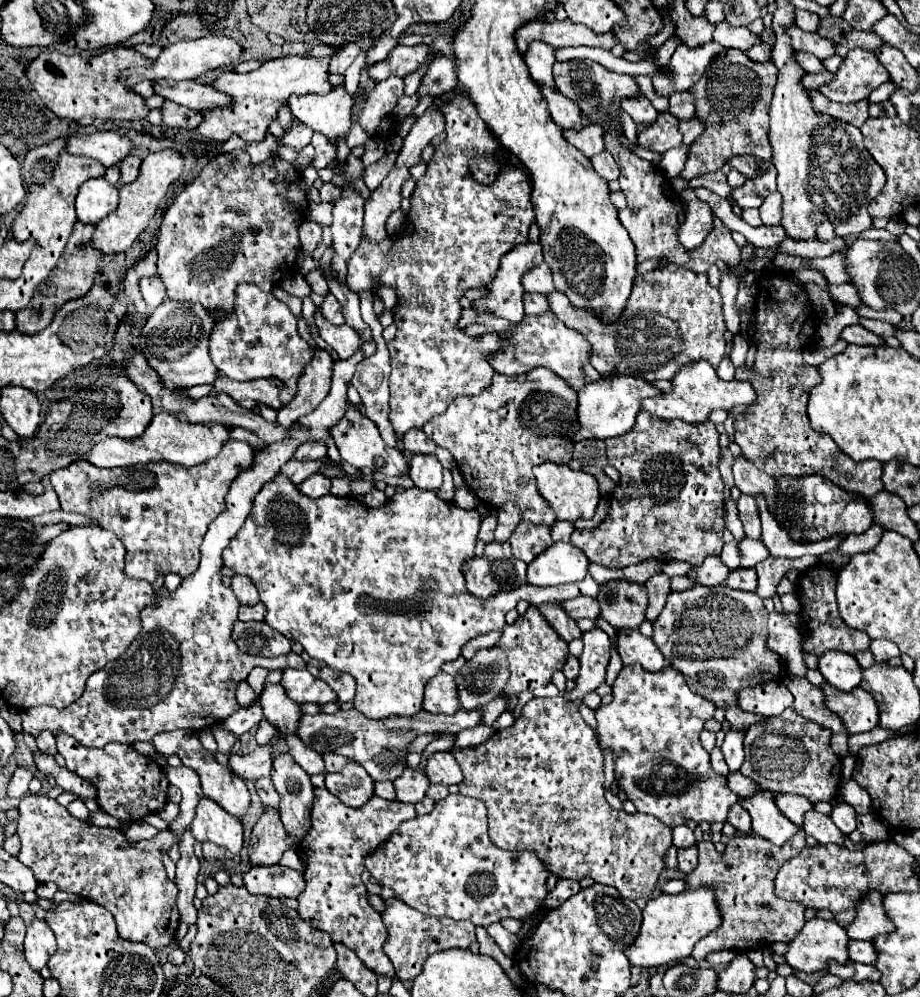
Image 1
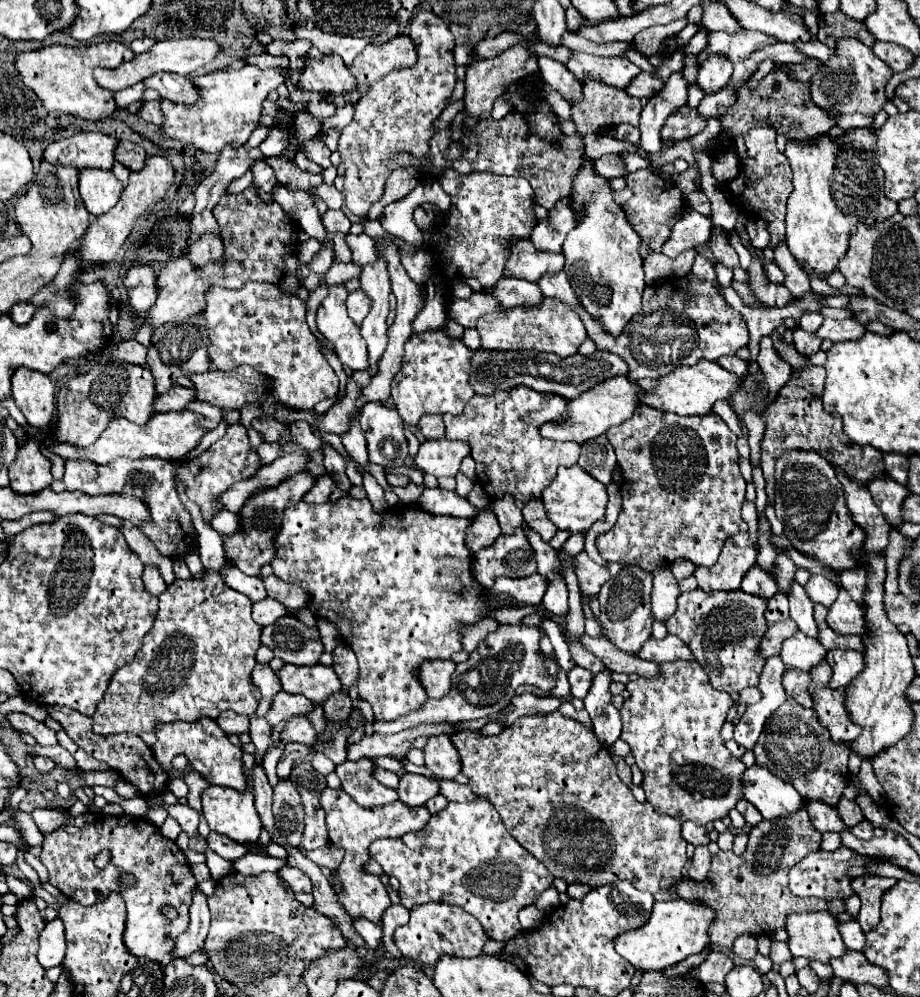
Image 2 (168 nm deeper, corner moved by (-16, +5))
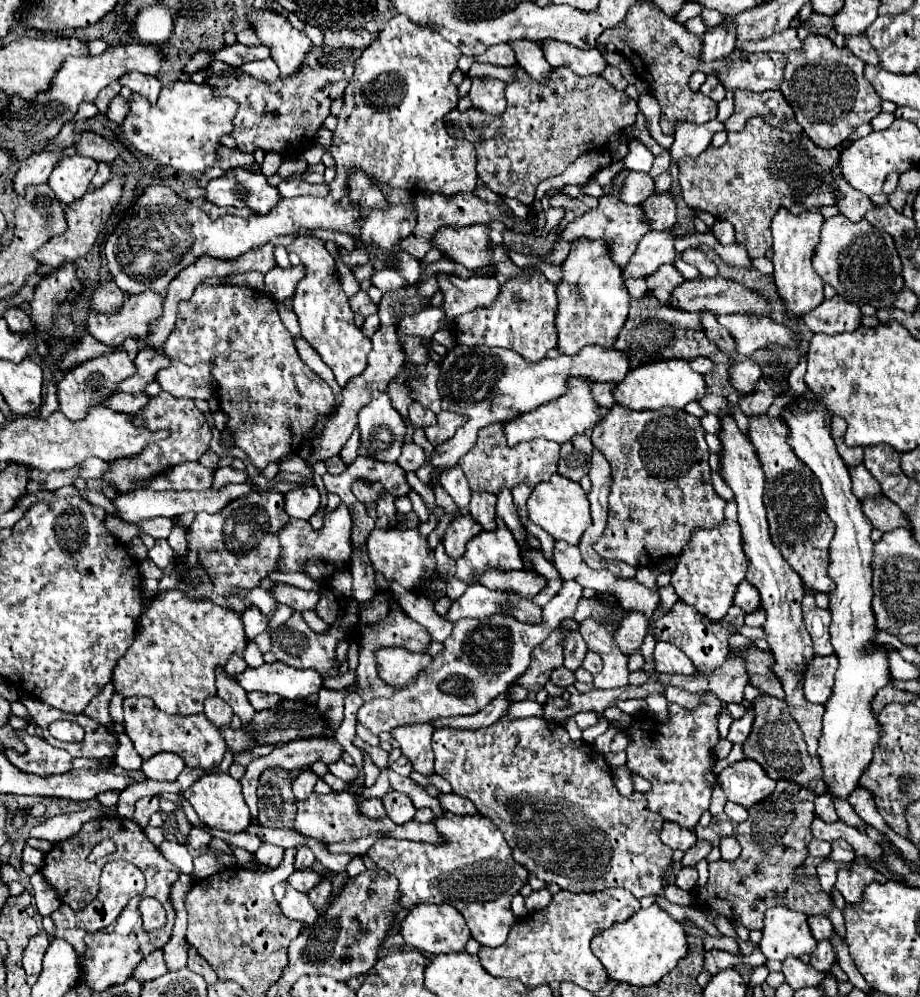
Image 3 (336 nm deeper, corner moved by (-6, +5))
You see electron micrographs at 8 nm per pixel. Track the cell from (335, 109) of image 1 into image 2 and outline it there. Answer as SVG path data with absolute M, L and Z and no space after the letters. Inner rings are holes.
M324 52L322 58L312 58L310 54L304 54L302 60L304 68L298 80L300 88L328 94L340 94L356 88L356 80L338 54Z

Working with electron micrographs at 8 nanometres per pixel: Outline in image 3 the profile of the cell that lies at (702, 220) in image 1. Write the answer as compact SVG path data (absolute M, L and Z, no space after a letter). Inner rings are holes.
M670 226L666 230L650 230L638 244L638 250L630 258L628 266L622 268L624 278L640 278L650 276L664 264L672 264L676 258L676 228Z

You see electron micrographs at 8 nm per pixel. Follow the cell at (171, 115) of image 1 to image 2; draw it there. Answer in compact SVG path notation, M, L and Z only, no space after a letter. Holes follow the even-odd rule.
M144 100L144 102L142 102L142 108L140 108L136 114L138 114L142 120L150 122L150 124L162 126L164 116L162 116L162 112L160 112L160 100L154 100L154 102Z

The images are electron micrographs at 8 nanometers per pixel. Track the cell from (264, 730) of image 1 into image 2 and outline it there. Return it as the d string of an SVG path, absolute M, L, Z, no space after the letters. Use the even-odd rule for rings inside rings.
M280 692L272 698L270 704L270 712L266 714L266 720L276 726L278 722L292 718L292 716L300 716L300 714L310 714L314 710L314 704L305 696L299 694L286 694Z

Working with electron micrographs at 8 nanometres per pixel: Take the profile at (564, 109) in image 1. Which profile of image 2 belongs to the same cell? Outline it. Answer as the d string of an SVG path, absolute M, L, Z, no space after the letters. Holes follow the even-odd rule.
M538 58L538 68L542 74L542 80L548 82L554 90L558 90L568 102L580 100L582 84L580 80L576 80L576 76L572 76L572 72L568 72L564 64L552 58Z

